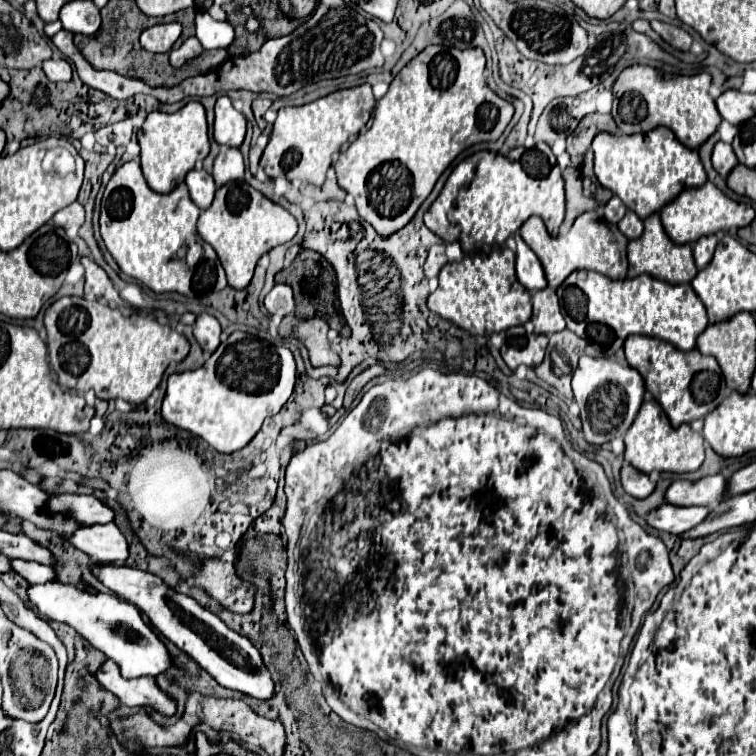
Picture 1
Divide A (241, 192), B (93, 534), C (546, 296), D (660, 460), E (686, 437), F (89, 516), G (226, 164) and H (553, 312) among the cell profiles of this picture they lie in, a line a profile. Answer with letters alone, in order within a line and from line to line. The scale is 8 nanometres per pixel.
A
B
C H
D E
F
G

